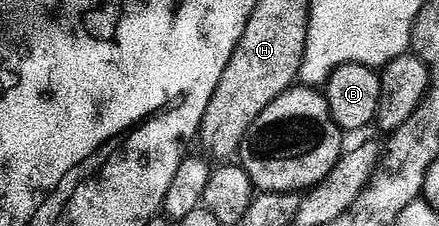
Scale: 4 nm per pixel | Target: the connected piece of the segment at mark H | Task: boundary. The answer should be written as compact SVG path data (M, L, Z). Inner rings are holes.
M254 16L249 20L199 125L199 139L217 162L230 161L240 153L244 138L261 111L272 107L277 96L300 77L306 52L307 24L261 17Z

